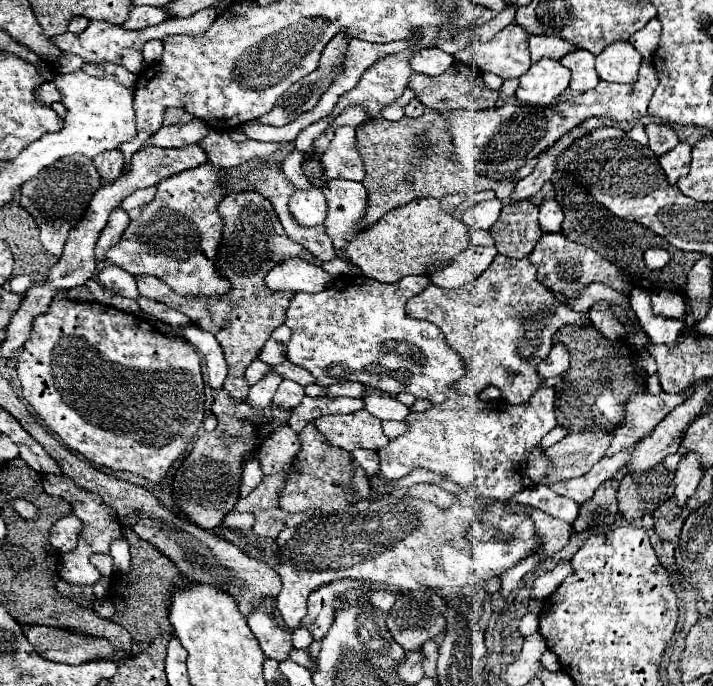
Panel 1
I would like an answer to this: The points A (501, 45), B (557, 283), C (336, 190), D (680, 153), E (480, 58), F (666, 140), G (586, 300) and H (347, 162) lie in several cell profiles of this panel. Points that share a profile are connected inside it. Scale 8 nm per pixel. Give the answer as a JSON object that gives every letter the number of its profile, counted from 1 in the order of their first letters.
{"A":1,"B":2,"C":3,"D":4,"E":1,"F":5,"G":6,"H":7}

